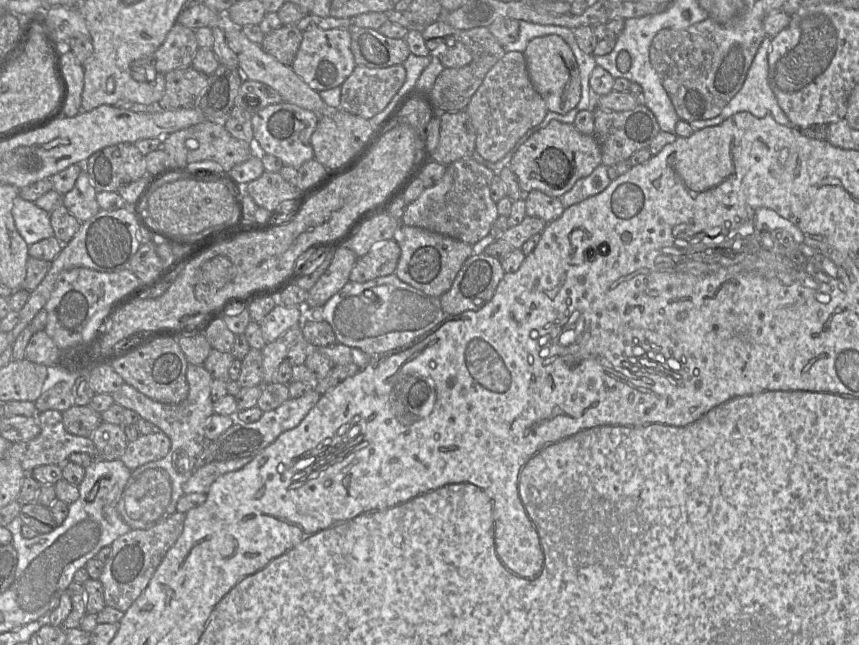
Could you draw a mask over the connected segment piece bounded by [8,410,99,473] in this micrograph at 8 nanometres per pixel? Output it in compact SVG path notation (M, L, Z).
M58 410L37 412L36 418L39 422L40 433L28 441L11 442L8 447L8 453L19 461L21 467L27 473L31 473L34 468L41 465L63 465L72 453L87 453L94 459L99 459L95 444L90 437L73 435L67 432L62 420L62 412Z

